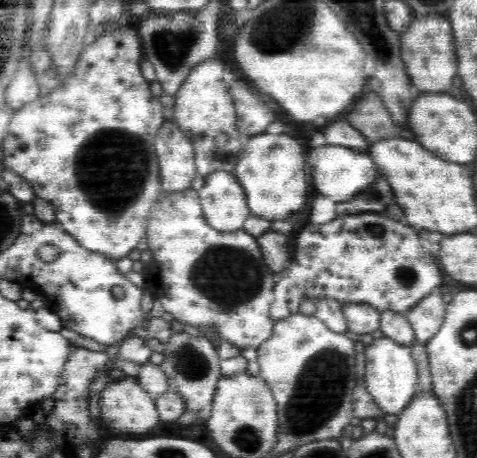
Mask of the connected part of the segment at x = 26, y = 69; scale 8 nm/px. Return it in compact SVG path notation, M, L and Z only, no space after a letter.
M20 62L18 72L10 80L10 86L5 92L6 104L16 112L29 102L34 102L39 97L40 86L36 75L28 62Z

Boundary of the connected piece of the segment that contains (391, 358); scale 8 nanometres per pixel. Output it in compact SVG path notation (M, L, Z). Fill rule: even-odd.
M388 337L374 339L365 347L365 385L374 402L385 414L398 414L403 411L416 392L418 371L409 346L399 344Z

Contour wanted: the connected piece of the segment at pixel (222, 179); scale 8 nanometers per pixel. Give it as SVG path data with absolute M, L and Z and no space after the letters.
M213 172L205 178L205 184L197 191L203 215L208 224L220 232L236 232L243 230L246 219L251 215L247 205L244 188L232 172Z

